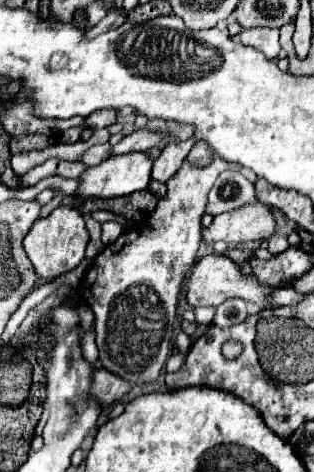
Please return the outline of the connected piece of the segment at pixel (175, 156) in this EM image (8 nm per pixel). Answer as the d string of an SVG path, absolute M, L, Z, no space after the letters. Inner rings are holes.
M189 138L185 142L179 142L179 144L169 144L163 150L163 154L153 162L151 180L167 182L183 166L183 160L187 158L187 152L193 148L193 144L195 144L193 138Z

